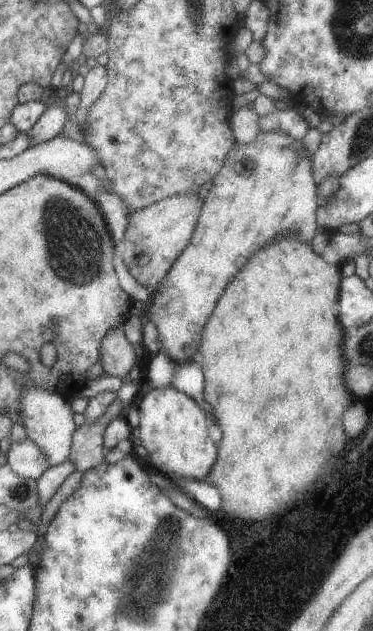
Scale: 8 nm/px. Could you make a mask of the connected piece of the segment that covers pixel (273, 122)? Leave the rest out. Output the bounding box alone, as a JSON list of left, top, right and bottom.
[257,107,310,139]

